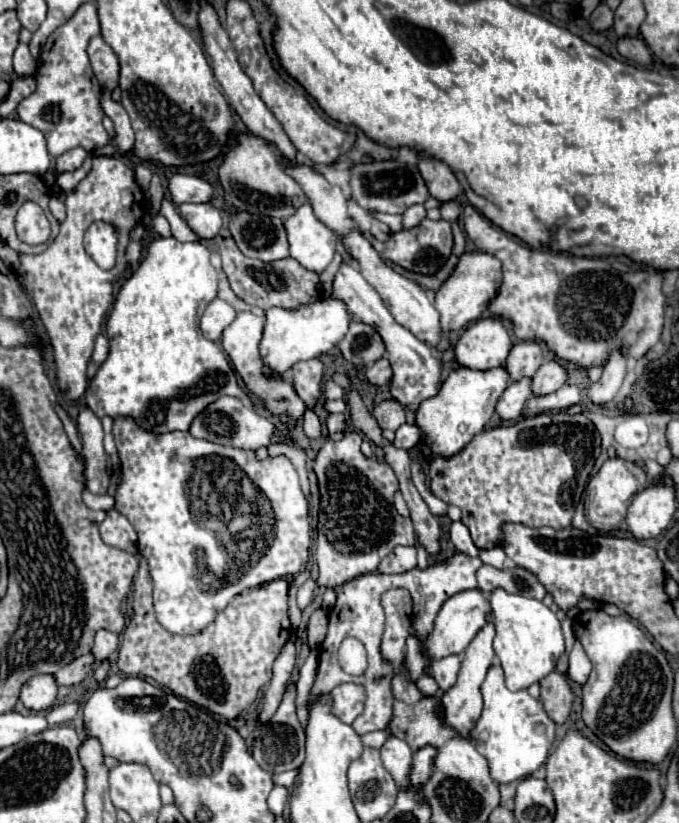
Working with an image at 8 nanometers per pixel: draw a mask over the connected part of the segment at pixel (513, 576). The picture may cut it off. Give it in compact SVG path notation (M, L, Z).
M482 565L482 569L478 569L478 589L484 593L494 593L496 589L504 589L506 593L518 593L538 601L546 597L546 587L538 581L538 577L532 571L514 565L506 569Z

